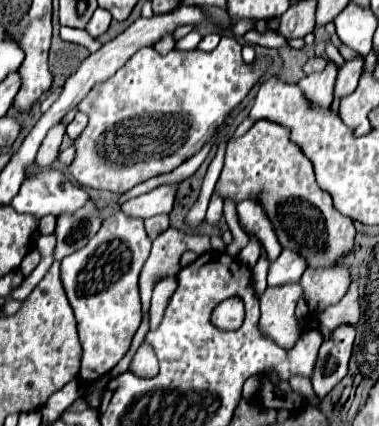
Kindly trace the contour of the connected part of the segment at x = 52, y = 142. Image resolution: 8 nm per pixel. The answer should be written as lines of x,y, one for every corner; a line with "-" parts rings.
56,123
56,125
46,133
46,137
44,137
44,141
42,141
40,149
38,149
38,155
36,155
36,163
38,163
40,167
50,167
52,161
58,157
64,131
66,131
66,123

